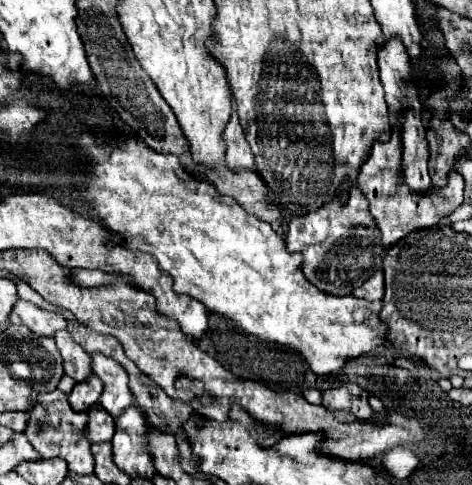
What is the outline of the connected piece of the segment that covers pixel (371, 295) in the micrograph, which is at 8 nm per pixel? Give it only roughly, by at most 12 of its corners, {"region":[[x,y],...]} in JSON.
{"region":[[377,272],[355,297],[381,301],[384,296],[384,275]]}

